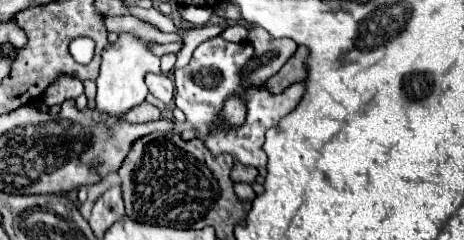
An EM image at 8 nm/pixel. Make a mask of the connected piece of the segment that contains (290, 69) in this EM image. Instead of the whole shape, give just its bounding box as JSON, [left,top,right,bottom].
[268,45,308,93]

